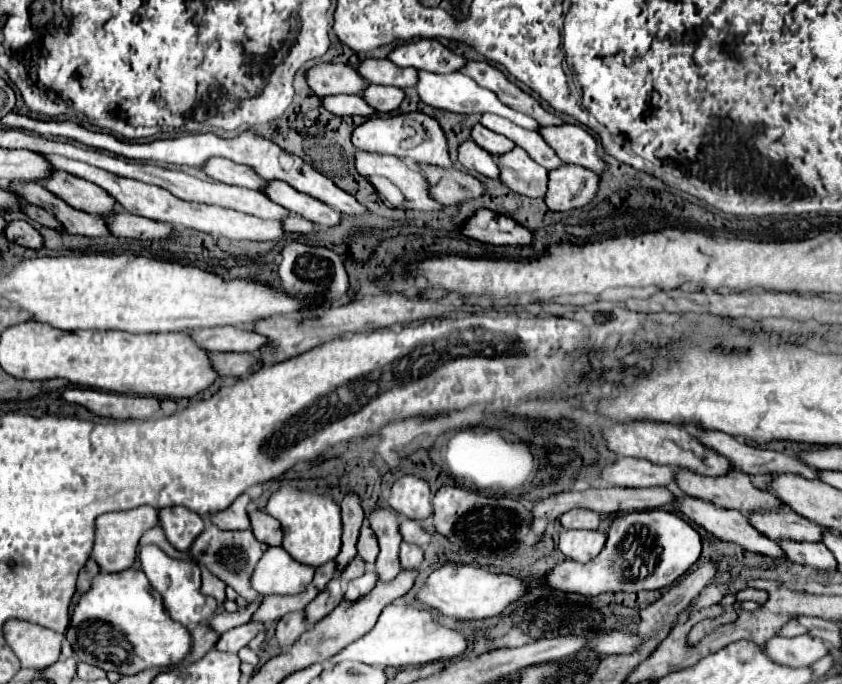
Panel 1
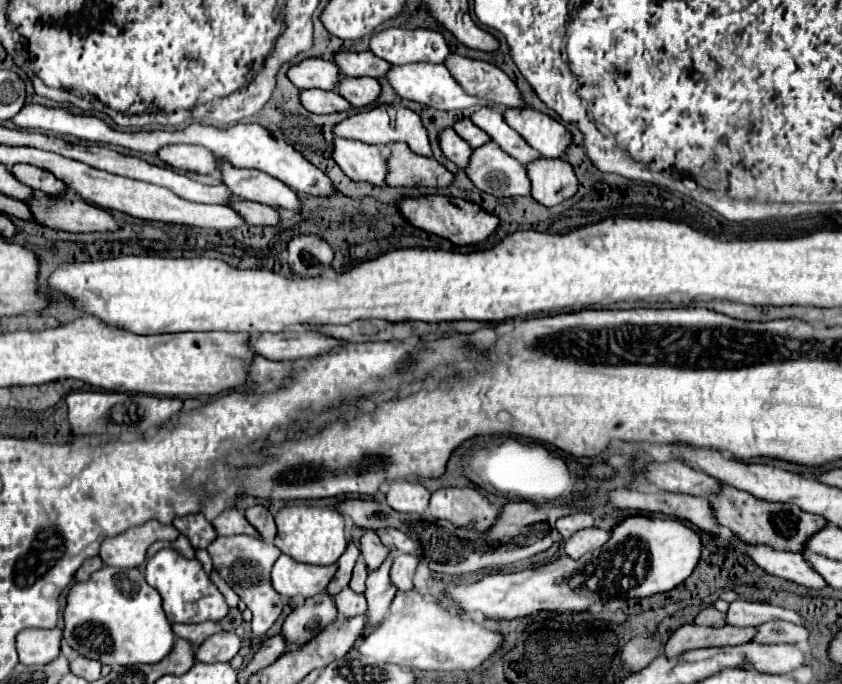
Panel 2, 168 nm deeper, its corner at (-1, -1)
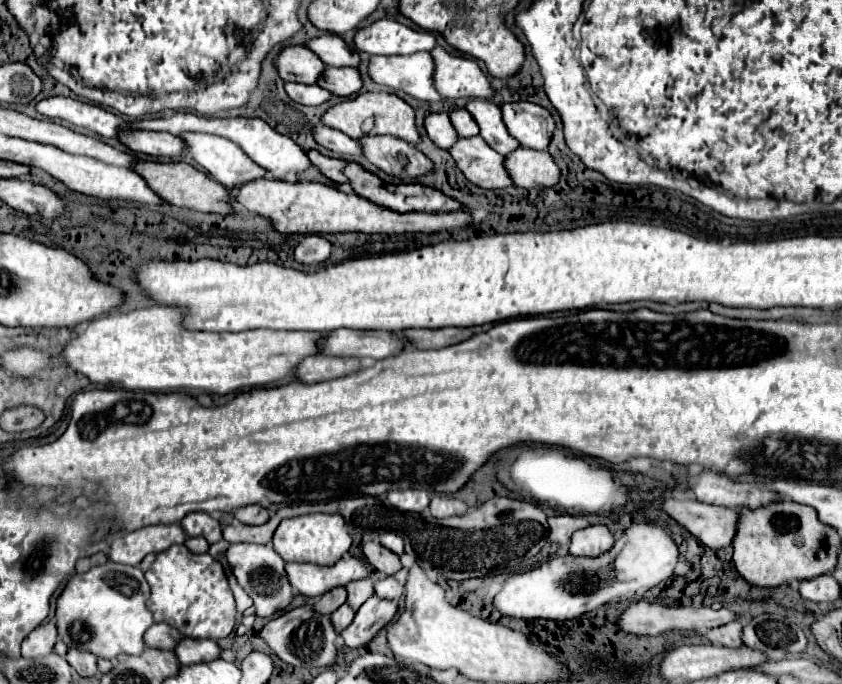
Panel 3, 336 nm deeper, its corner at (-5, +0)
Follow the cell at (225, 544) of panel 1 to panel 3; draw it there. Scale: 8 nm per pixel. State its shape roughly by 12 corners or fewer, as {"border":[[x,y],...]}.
{"border":[[231,543],[225,557],[257,617],[291,603],[285,561],[267,545]]}

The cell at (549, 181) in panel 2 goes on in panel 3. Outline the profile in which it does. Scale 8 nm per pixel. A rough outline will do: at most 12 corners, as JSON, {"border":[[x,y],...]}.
{"border":[[519,147],[505,157],[517,187],[561,181],[547,151]]}

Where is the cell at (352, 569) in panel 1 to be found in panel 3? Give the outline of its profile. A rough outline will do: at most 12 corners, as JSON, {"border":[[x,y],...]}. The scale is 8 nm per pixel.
{"border":[[371,577],[347,585],[347,603],[359,609],[373,595]]}

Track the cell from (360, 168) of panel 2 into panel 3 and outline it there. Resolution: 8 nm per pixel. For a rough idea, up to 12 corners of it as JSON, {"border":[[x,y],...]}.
{"border":[[315,129],[315,141],[339,155],[363,155],[359,139],[329,129]]}

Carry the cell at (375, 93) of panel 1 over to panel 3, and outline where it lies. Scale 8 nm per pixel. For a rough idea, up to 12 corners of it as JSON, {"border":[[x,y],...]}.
{"border":[[327,67],[317,83],[339,97],[363,89],[353,67]]}

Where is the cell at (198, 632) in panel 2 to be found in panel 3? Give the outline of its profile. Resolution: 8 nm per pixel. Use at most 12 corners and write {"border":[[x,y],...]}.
{"border":[[167,623],[151,625],[145,643],[175,649],[183,635]]}

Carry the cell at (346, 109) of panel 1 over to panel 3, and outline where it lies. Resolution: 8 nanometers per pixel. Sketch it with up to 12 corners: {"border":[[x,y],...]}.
{"border":[[285,83],[287,95],[301,105],[321,105],[333,93],[319,85]]}

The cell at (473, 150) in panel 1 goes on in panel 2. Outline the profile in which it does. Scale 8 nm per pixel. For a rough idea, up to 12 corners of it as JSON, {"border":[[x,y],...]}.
{"border":[[453,128],[439,132],[443,154],[459,168],[467,164],[471,146]]}

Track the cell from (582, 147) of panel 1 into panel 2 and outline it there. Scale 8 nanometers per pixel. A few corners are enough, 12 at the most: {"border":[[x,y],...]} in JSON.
{"border":[[535,108],[503,118],[545,158],[571,144],[563,124]]}

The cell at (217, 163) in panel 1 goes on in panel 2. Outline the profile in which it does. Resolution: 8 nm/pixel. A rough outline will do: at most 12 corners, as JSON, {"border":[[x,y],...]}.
{"border":[[163,146],[157,156],[179,170],[215,174],[203,146]]}

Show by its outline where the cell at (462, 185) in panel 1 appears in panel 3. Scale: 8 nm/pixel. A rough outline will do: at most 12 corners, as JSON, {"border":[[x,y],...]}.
{"border":[[391,135],[363,137],[363,155],[391,177],[417,179],[431,161]]}

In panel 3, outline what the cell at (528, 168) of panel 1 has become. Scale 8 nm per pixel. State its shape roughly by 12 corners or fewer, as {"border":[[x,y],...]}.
{"border":[[483,137],[459,139],[451,157],[483,189],[513,185]]}

